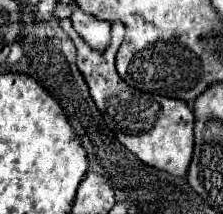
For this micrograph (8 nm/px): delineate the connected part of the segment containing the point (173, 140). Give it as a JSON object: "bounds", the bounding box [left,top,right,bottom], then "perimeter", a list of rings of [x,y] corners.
{"bounds":[69,22,193,178],"perimeter":[[[115,22],[111,30],[109,50],[97,54],[97,50],[81,42],[81,36],[77,32],[71,32],[69,38],[77,46],[77,68],[81,70],[89,86],[91,98],[97,110],[101,112],[105,124],[113,130],[115,138],[141,162],[147,162],[147,166],[181,178],[187,174],[193,154],[193,110],[183,100],[171,100],[163,96],[149,96],[145,92],[137,92],[119,78],[115,70],[115,54],[123,42],[123,34],[125,26],[121,22]]]}

